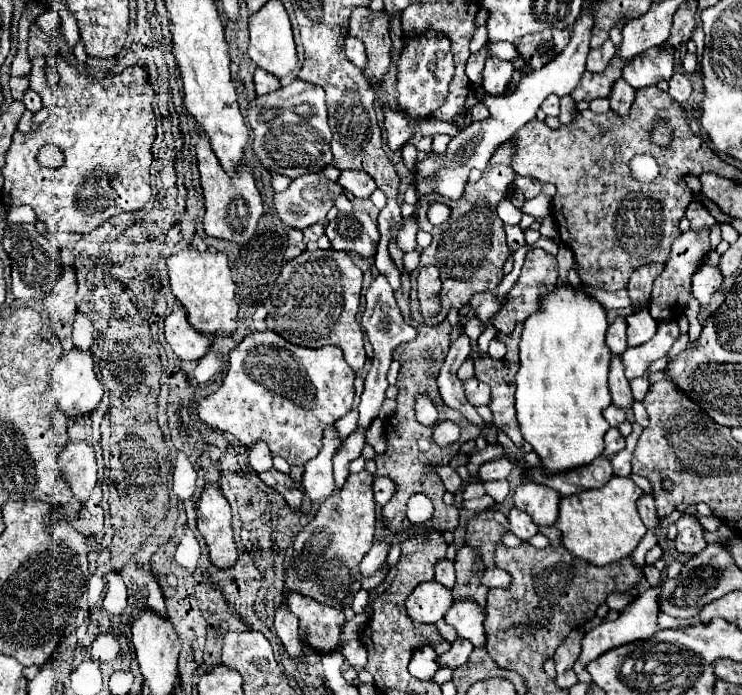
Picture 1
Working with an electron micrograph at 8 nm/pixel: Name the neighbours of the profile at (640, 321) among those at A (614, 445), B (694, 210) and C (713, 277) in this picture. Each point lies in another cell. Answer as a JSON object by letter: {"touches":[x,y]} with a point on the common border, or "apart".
{"A":"apart","B":"apart","C":"apart"}

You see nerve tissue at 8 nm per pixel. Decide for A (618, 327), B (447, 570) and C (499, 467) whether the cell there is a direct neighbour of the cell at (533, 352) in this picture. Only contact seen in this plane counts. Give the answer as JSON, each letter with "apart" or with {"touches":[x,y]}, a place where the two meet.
{"A":{"touches":[606,342]},"B":"apart","C":"apart"}

